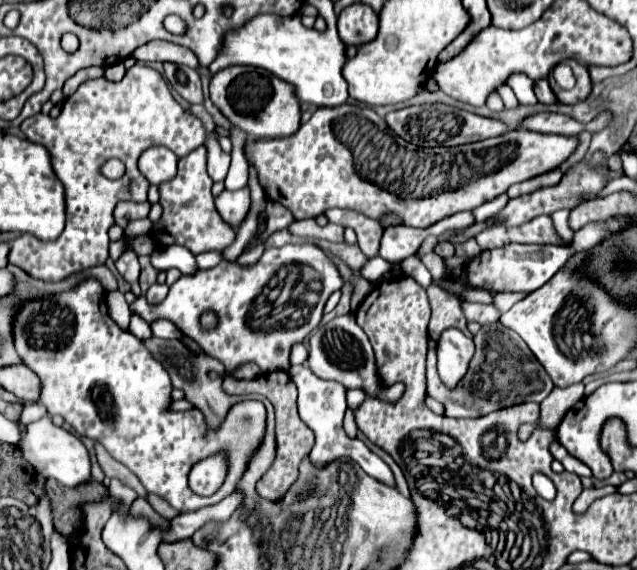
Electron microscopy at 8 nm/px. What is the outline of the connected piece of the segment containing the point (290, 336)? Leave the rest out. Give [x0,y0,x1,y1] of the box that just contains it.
[130,245,342,373]

